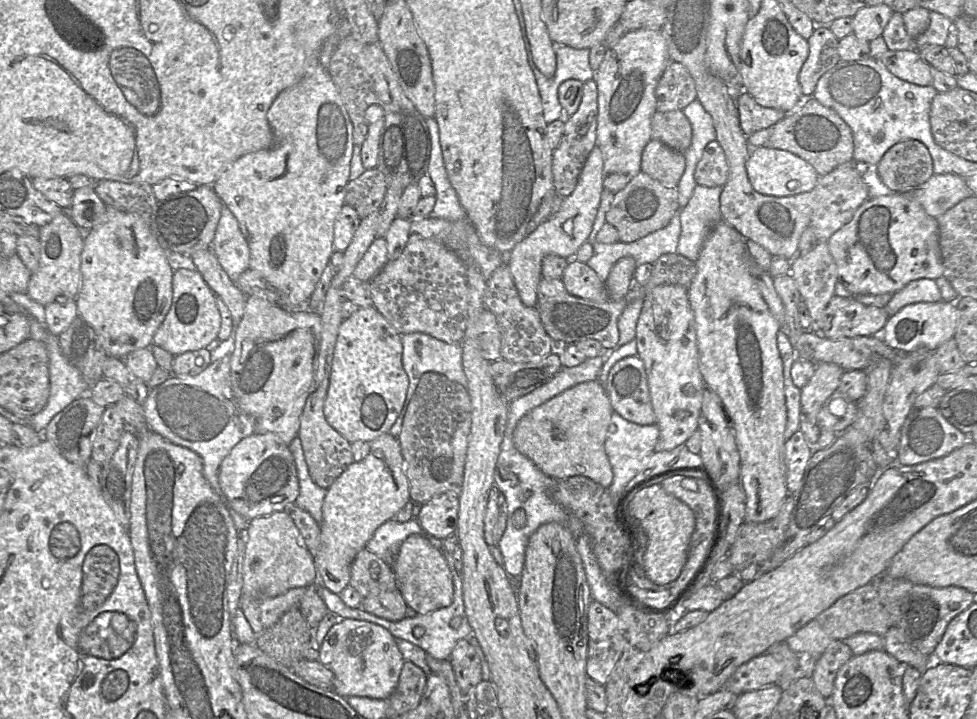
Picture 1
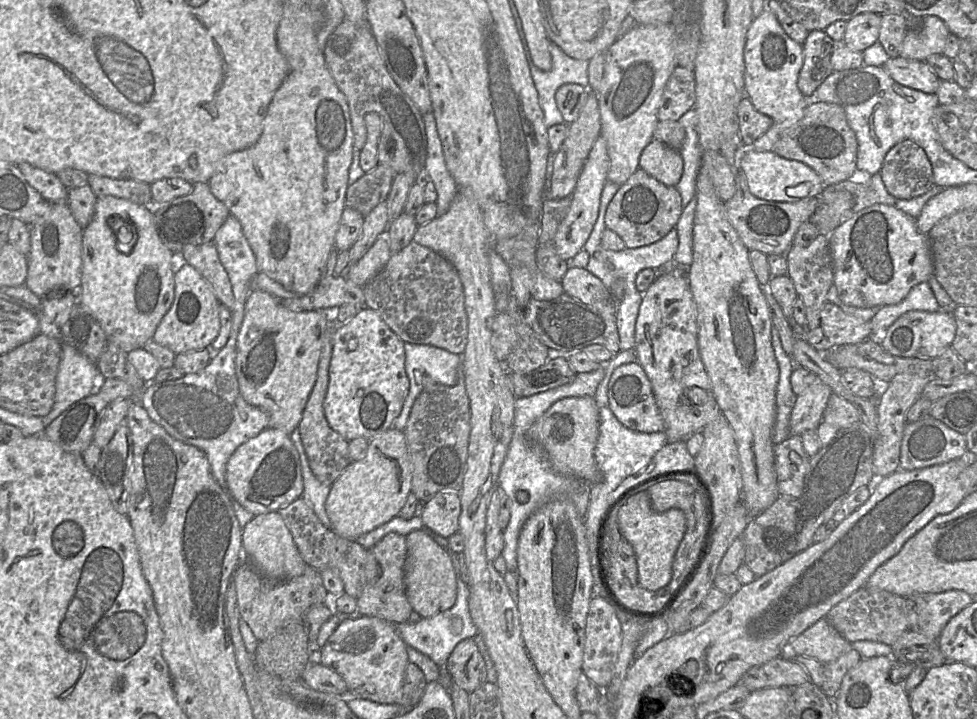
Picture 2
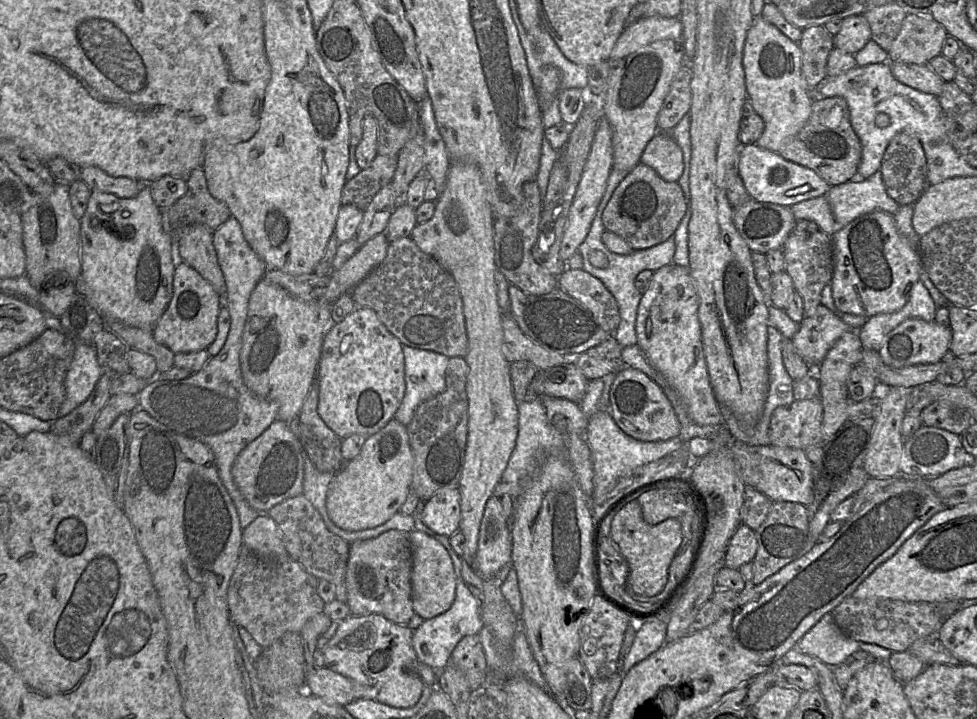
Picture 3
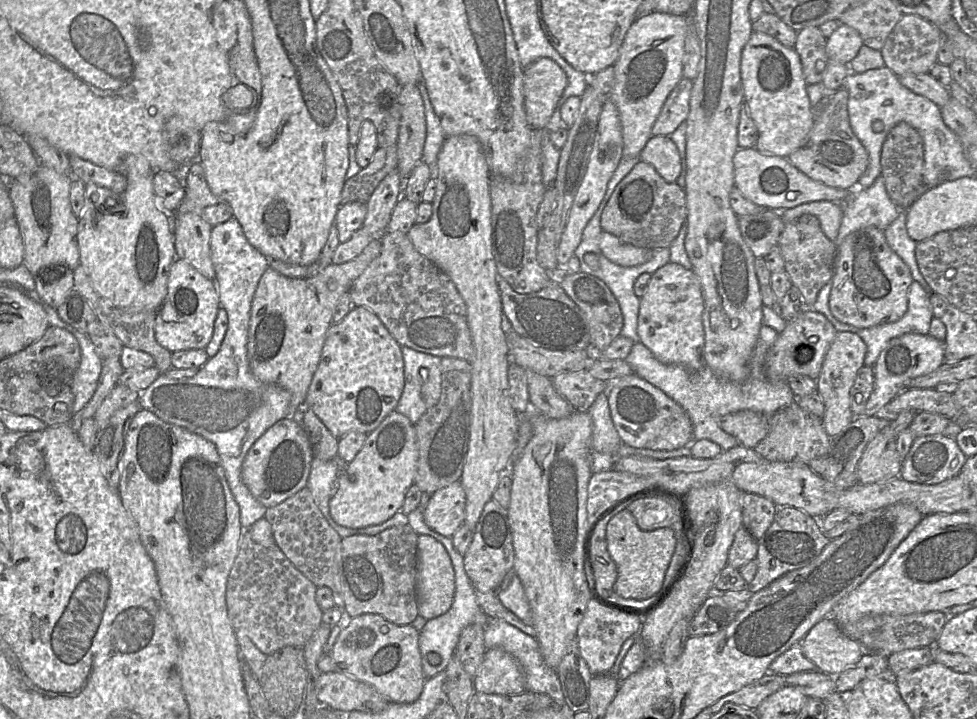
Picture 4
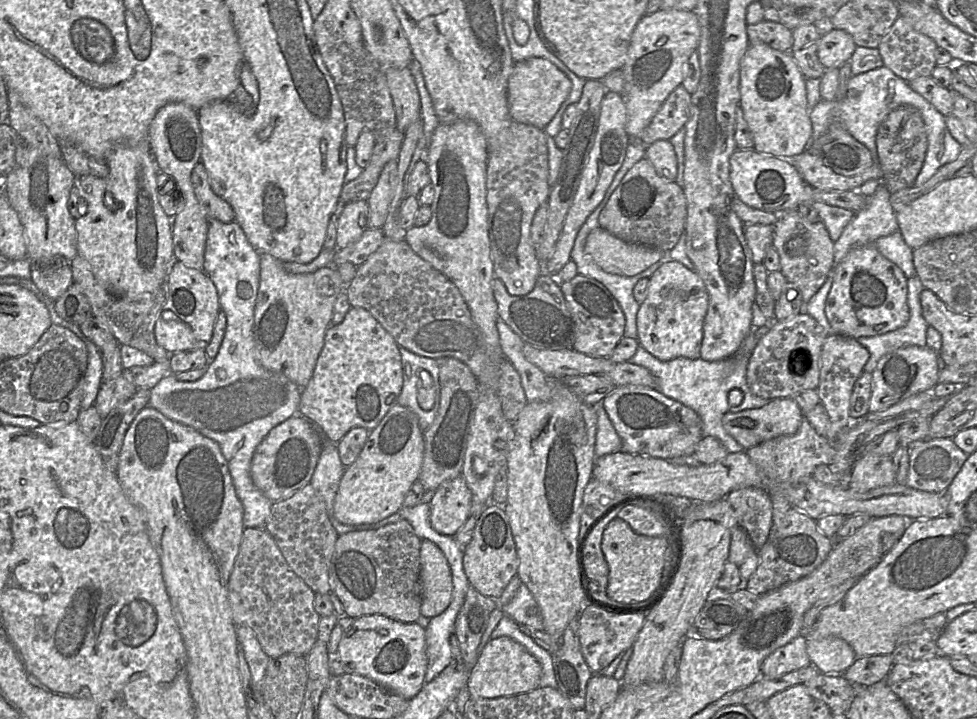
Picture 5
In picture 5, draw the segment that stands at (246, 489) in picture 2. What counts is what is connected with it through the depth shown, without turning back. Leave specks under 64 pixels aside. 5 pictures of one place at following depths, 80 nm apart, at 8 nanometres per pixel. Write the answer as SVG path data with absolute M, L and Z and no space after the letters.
M295 414L273 427L256 447L250 474L254 485L272 502L292 496L310 483L321 449L323 436L316 426Z

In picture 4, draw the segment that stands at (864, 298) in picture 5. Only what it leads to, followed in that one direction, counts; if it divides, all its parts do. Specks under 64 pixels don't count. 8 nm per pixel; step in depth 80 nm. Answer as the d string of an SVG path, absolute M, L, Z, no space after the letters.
M869 226L849 234L836 248L829 309L840 322L858 329L898 321L908 308L913 277L909 267L888 245L885 230Z

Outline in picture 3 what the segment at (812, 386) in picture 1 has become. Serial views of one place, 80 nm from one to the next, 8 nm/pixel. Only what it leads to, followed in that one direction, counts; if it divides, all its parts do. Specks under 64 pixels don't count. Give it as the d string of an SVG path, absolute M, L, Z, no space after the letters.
M820 398L794 400L789 406L778 407L772 414L769 430L770 445L805 450L824 443L822 433L823 405Z

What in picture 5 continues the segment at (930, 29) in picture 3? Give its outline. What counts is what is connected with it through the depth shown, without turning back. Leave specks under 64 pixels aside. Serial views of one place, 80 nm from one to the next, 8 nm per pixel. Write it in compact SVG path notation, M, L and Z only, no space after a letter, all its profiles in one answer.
M902 16L893 23L878 46L884 66L906 82L932 75L937 66L937 48L933 39L916 31Z

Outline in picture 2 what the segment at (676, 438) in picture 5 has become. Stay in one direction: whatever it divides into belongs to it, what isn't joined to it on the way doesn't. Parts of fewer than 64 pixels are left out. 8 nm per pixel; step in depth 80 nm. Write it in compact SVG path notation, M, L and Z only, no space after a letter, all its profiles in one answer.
M638 361L615 369L608 384L608 407L626 428L642 433L663 432L664 421L657 407L650 381Z

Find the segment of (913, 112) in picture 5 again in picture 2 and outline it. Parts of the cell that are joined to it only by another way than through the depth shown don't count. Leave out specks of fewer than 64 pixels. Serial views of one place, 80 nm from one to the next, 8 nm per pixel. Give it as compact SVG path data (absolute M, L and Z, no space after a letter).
M912 140L896 144L880 170L887 192L898 200L927 193L933 186L933 170L925 150Z

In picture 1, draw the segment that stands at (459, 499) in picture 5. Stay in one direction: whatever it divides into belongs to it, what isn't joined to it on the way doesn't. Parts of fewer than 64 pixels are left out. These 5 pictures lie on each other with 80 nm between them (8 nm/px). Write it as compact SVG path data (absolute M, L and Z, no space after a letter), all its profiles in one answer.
M442 493L422 505L418 522L426 532L444 540L456 534L458 511L459 496Z

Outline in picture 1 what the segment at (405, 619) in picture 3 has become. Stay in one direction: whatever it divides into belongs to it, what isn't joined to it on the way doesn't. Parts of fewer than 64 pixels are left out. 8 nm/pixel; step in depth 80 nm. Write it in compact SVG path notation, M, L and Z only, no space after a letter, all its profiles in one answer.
M398 588L364 597L361 608L370 614L393 622L407 617L407 604Z

